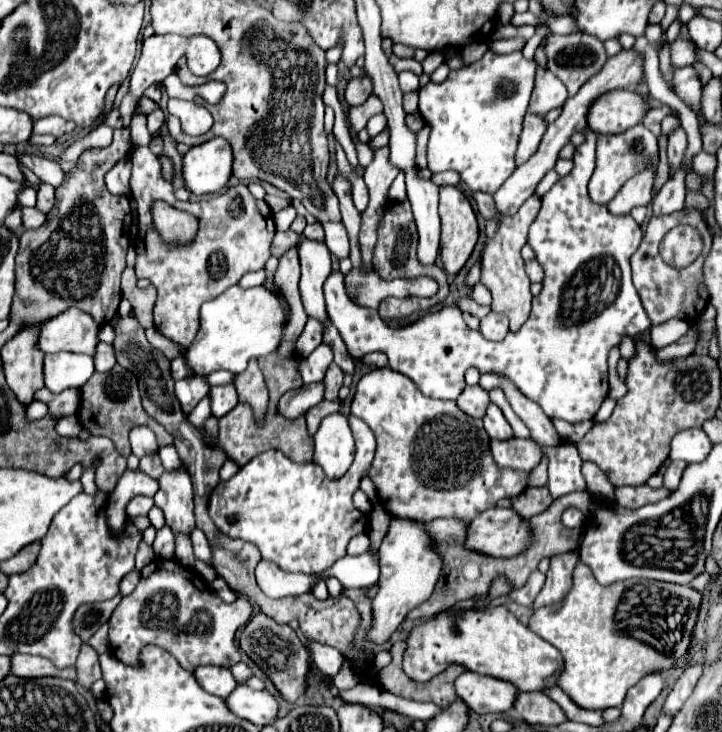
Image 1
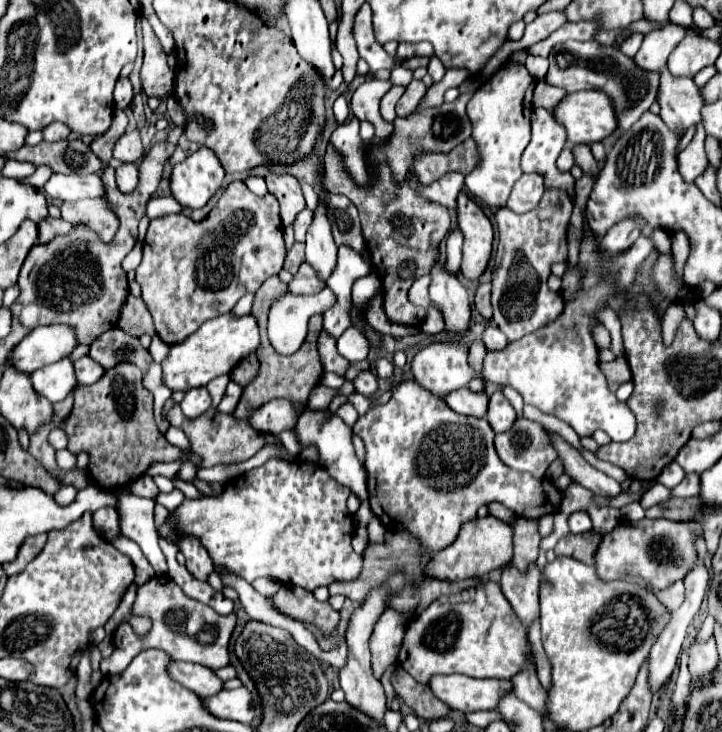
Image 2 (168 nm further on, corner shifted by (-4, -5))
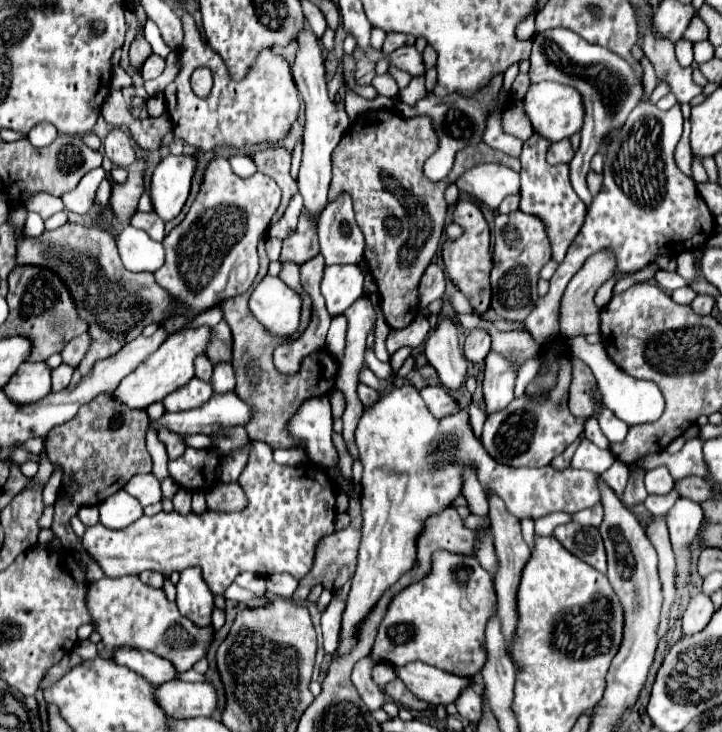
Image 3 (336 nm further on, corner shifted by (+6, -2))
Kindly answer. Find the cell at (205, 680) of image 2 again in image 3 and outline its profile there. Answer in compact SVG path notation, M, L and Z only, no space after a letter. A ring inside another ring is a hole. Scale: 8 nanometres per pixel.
M125 647L125 649L115 653L115 661L119 665L125 665L131 671L143 675L153 685L179 679L179 671L173 669L173 665L167 659L163 659L163 657L159 657L159 655L151 653L151 651Z

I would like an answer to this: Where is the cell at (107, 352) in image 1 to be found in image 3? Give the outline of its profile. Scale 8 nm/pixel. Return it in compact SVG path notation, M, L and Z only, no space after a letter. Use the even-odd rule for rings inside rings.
M61 363L57 369L53 369L53 391L61 391L63 387L67 387L73 371L75 367L69 367L67 363Z

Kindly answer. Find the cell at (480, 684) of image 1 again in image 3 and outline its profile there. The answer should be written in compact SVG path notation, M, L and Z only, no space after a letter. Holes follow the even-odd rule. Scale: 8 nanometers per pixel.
M413 661L405 667L397 667L397 677L407 685L407 689L419 699L431 705L449 705L455 703L457 697L471 687L469 677L459 677L453 673L445 673L427 663Z

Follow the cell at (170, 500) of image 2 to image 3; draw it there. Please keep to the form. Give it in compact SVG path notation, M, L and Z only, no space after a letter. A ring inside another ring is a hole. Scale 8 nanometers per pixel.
M179 487L177 493L173 495L173 507L177 511L181 511L181 513L189 513L189 509L191 509L191 493L187 489Z

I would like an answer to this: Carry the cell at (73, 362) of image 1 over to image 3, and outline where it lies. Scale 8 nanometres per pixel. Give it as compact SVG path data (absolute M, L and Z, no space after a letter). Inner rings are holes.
M25 361L11 381L5 385L9 399L17 403L35 403L51 393L51 369L45 361L29 363Z

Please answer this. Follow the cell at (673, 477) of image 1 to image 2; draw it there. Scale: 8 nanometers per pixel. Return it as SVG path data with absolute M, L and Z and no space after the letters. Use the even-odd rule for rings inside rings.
M687 474L683 478L683 482L671 490L671 494L677 496L677 498L691 498L691 496L697 496L699 492L701 492L701 478L699 478L699 474Z

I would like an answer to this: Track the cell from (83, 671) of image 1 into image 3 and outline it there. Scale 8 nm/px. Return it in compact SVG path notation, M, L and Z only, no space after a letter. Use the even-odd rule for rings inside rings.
M79 641L77 643L77 647L75 647L75 651L83 657L83 659L93 659L93 657L97 657L97 647L95 647L95 643L93 641Z

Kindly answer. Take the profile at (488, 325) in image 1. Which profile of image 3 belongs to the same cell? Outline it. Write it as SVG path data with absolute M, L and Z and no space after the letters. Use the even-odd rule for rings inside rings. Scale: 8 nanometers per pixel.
M473 329L467 335L465 345L463 345L465 357L473 363L481 363L489 351L491 351L491 337L487 335L487 331L485 329Z

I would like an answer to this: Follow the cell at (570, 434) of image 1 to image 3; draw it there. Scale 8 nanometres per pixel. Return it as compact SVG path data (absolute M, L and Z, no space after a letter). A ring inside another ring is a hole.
M583 437L575 455L573 455L569 469L587 469L587 471L593 471L597 475L603 475L613 465L613 461L615 459L609 451L599 449L587 437Z

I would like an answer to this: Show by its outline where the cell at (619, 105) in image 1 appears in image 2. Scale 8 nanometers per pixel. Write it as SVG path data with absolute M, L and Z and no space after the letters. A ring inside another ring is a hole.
M579 90L567 94L551 110L555 122L565 126L567 142L575 144L593 144L601 142L615 130L615 114L611 114L611 102L599 90Z

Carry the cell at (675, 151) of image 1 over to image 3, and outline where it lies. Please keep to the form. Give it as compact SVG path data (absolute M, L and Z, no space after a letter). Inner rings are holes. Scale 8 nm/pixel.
M651 27L645 31L645 41L643 41L643 53L647 55L647 59L651 61L655 73L657 73L657 81L665 83L669 87L669 91L679 99L679 103L691 103L693 97L701 95L701 87L695 85L695 81L691 79L691 67L683 69L677 59L675 59L675 51L673 51L673 43L667 39L657 39L655 35L651 35Z

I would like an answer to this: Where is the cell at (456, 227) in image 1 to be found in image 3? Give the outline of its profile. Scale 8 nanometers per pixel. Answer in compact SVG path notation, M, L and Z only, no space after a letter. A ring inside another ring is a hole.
M459 199L453 211L453 221L459 223L465 231L457 241L447 241L443 245L443 261L445 261L445 271L455 283L455 287L469 299L475 311L485 313L489 309L489 297L491 297L491 285L489 285L489 273L493 267L493 259L489 253L489 227L487 221L481 213L481 209L469 201L469 199Z

